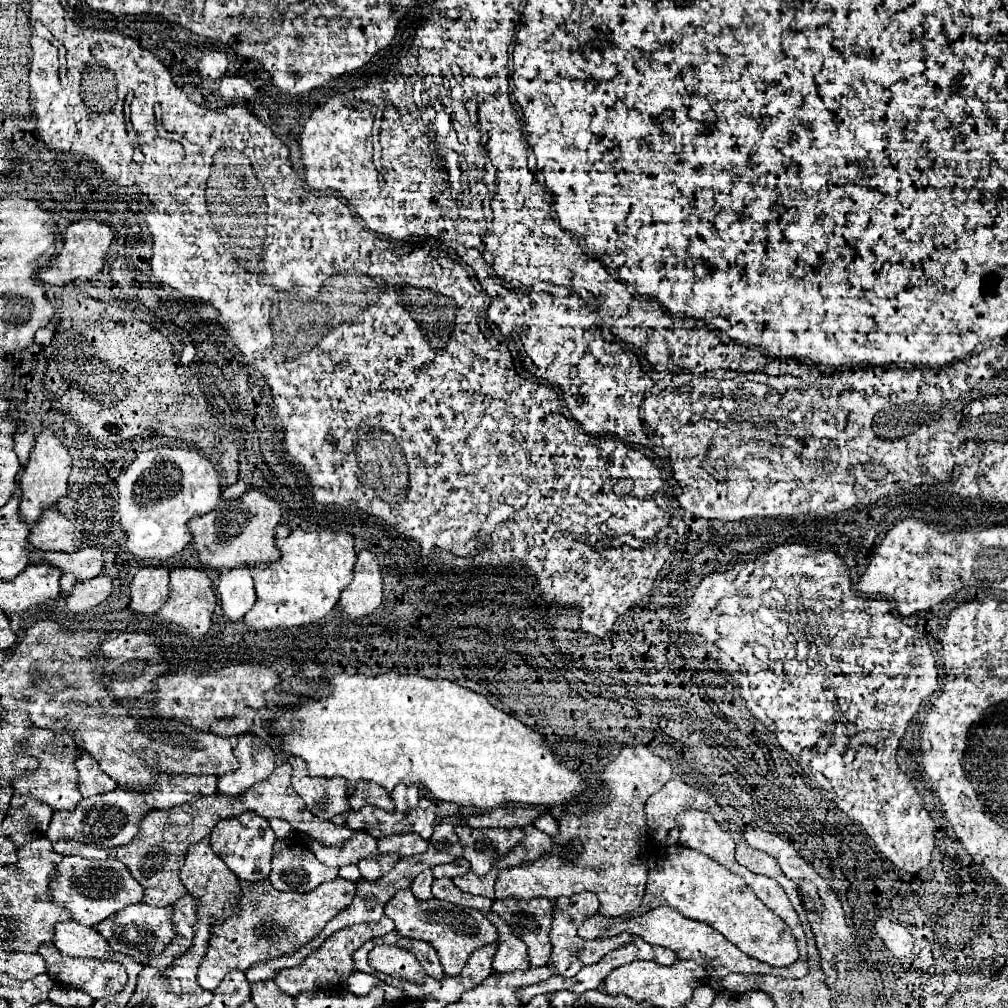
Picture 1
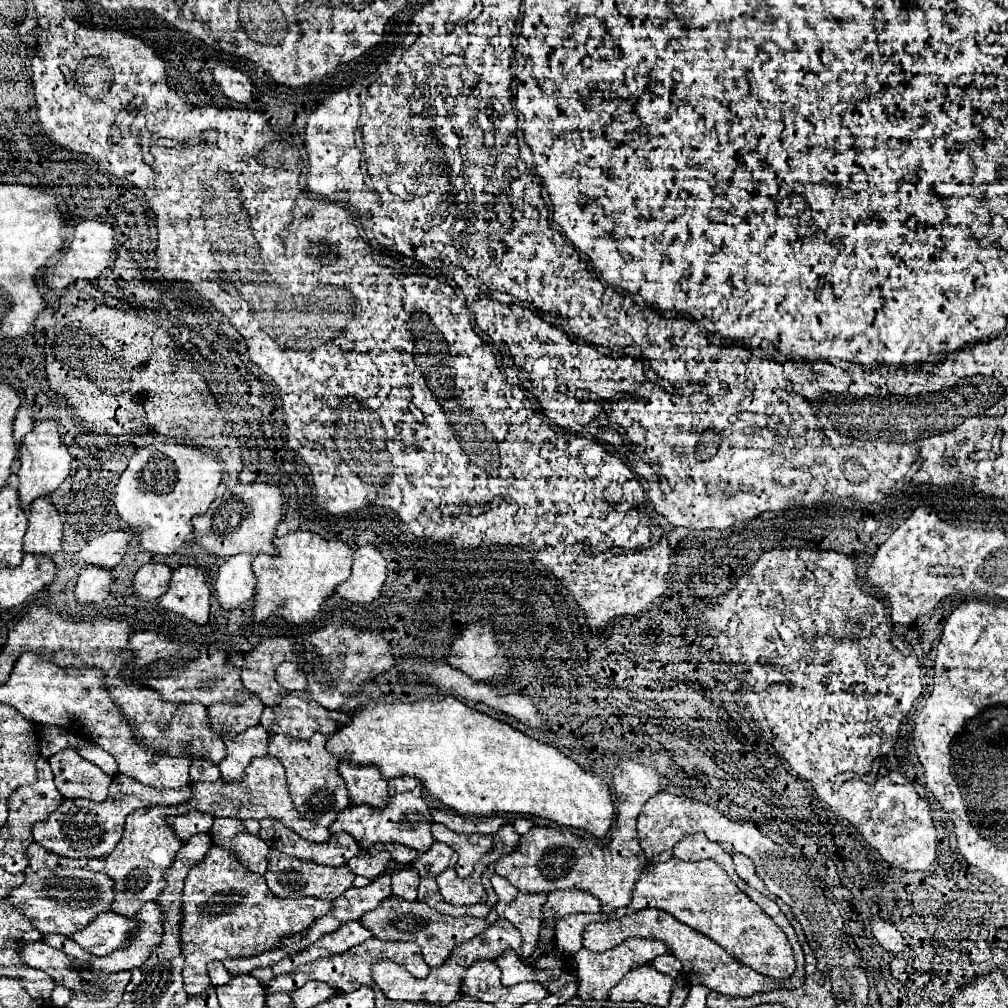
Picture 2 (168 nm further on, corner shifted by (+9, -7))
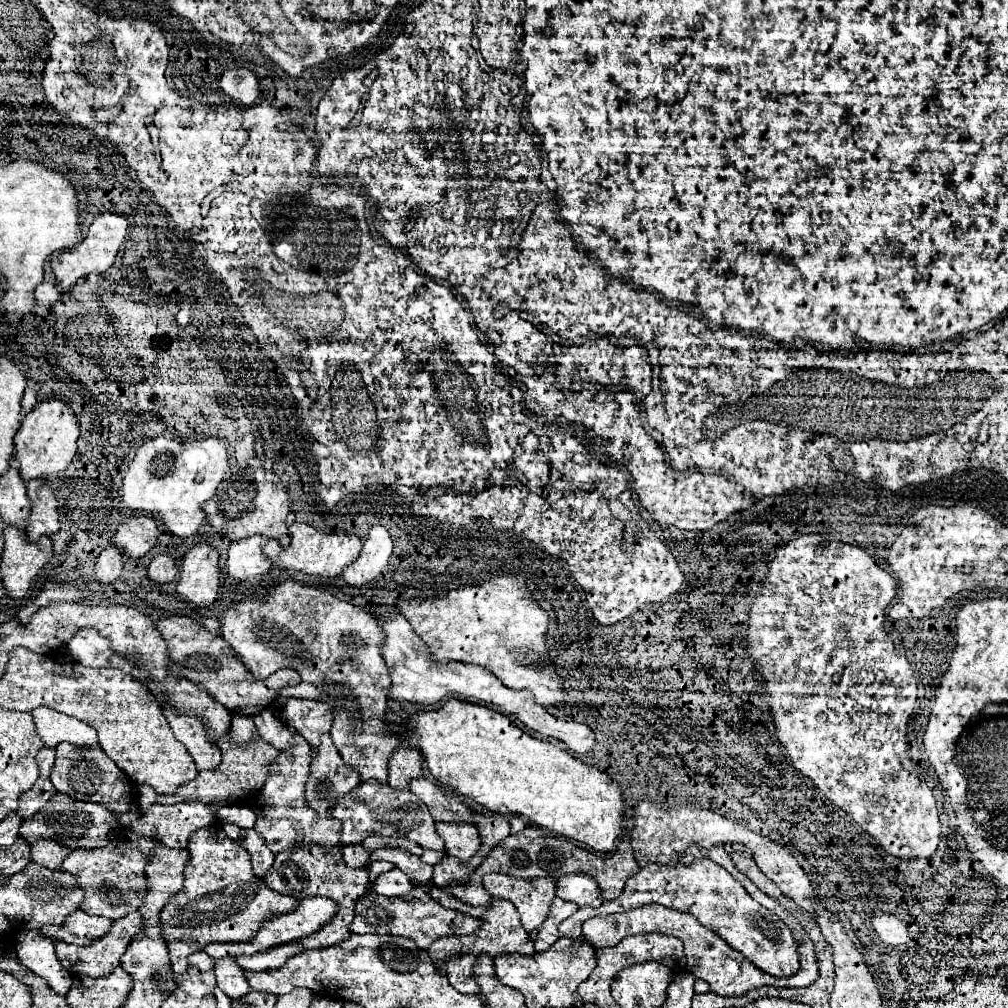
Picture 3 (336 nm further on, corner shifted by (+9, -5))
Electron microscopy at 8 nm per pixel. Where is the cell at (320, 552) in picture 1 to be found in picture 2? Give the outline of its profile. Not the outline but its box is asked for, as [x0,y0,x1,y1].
[252,531,352,623]

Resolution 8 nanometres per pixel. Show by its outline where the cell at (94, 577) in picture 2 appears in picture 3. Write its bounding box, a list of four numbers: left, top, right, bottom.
[94,545,124,585]

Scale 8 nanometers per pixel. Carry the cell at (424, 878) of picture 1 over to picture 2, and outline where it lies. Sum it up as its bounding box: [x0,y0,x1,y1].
[392,867,418,901]

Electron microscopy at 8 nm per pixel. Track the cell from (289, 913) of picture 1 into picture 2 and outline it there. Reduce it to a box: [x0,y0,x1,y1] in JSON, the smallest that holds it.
[180,843,332,995]

